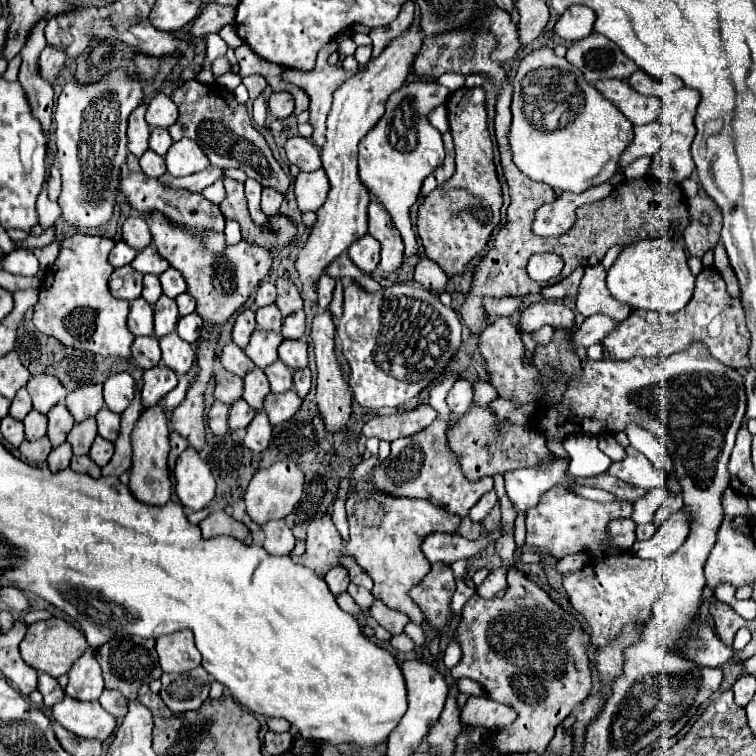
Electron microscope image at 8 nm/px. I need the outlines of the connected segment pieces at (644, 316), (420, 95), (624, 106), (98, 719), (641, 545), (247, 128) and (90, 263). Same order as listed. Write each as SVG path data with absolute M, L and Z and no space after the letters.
M709 267L709 269L703 269L697 277L697 283L695 283L695 289L691 301L687 307L683 307L681 311L673 313L673 315L667 315L663 319L659 319L659 313L653 313L653 311L633 311L625 321L619 323L617 331L609 333L609 337L603 339L603 347L605 347L605 357L609 359L633 359L633 357L657 357L657 355L671 355L671 353L677 353L681 349L685 349L691 341L703 341L713 355L719 355L719 361L737 369L737 371L743 371L743 369L749 369L749 357L745 357L747 349L749 349L749 329L745 325L745 309L741 305L739 299L733 299L729 293L727 293L727 287L725 287L725 281L723 277L719 275L717 269Z
M417 79L405 83L397 93L389 97L385 115L359 145L359 179L365 189L391 215L391 221L401 231L401 237L405 237L407 255L413 255L417 251L415 233L409 221L409 209L419 199L423 179L431 175L445 159L441 133L427 123L427 113L433 107L445 103L447 95L449 89L433 81L427 83L423 79Z
M605 79L597 81L595 87L599 93L609 99L633 125L645 125L657 119L659 111L659 99L657 97L645 97L639 95L629 87L627 81L617 79Z
M69 695L53 705L53 717L67 731L99 741L105 741L117 725L115 717L109 715L97 701L73 701Z
M679 509L657 529L657 533L651 539L635 541L633 553L641 559L655 559L659 555L671 555L681 547L687 533L689 533L689 519L685 517L683 509Z
M185 81L171 93L171 101L179 107L179 119L169 127L173 141L183 137L197 141L197 145L205 151L213 167L243 169L251 179L259 181L263 187L273 187L281 193L289 187L289 177L279 167L265 137L253 127L253 119L247 111L247 105L237 103L235 95L221 87L219 83L201 85L199 81Z
M75 233L61 241L61 253L51 269L45 271L39 301L33 311L35 327L61 341L63 345L101 353L101 355L117 355L129 359L133 333L127 329L127 313L129 301L115 299L109 293L109 275L113 267L107 261L109 251L113 249L113 241L97 235Z

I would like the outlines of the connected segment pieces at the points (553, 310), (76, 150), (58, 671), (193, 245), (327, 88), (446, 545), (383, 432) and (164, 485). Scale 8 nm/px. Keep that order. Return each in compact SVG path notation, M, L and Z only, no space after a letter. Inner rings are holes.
M541 301L527 305L519 315L519 331L535 331L543 325L566 329L574 326L574 313L561 301Z
M123 69L109 73L93 85L69 81L63 87L55 111L55 137L57 161L63 175L59 205L69 225L99 227L111 219L119 171L127 159L127 117L141 103L141 97L141 83L131 79Z
M51 617L47 621L37 621L33 625L27 627L27 635L21 641L21 657L37 671L43 671L51 677L59 677L63 673L67 673L71 669L71 665L75 663L77 657L81 657L81 653L87 649L87 641L85 635L75 629L73 625L69 625L63 619Z
M153 213L147 223L159 255L165 257L171 267L183 273L189 285L189 293L197 299L197 313L213 325L223 325L249 299L251 291L259 285L271 267L269 251L257 245L249 245L247 241L227 247L223 233L209 231L201 237L195 237L185 229L171 225L161 213Z
M332 40L319 51L317 65L311 73L301 73L295 69L285 69L281 73L283 81L301 87L311 99L311 123L315 127L313 143L317 147L321 147L325 143L325 119L331 109L333 91L345 79L349 79L353 75L353 73L349 73L341 67L333 67L327 62L329 55L338 49L337 44L336 40Z
M503 525L489 535L481 535L477 541L467 541L459 535L445 535L445 533L433 533L425 537L423 541L423 553L431 563L443 563L443 565L453 565L457 559L471 559L479 555L487 545L499 541L503 537L505 529Z
M419 405L407 413L391 413L385 417L371 417L365 423L365 437L377 437L381 441L395 441L409 437L425 429L437 419L437 411L431 405Z
M159 405L143 411L131 433L131 445L133 445L133 465L131 465L131 481L129 481L131 493L143 503L165 505L171 499L173 485L167 467L167 455L169 455L167 417Z

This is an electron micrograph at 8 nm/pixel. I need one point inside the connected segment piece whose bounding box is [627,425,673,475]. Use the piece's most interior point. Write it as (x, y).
(642, 440)

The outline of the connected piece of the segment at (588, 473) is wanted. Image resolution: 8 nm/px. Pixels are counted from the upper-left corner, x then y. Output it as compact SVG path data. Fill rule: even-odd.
M569 435L563 447L571 457L569 473L573 477L593 477L605 473L611 465L611 459L599 451L597 437L593 435Z

